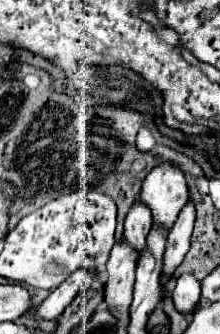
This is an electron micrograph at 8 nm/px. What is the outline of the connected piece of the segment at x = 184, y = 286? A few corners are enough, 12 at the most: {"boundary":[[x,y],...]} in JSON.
{"boundary":[[182,274],[172,290],[174,306],[192,318],[200,302],[200,282]]}

